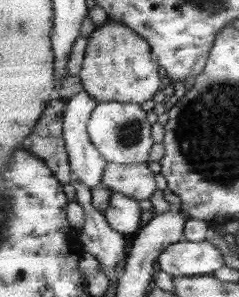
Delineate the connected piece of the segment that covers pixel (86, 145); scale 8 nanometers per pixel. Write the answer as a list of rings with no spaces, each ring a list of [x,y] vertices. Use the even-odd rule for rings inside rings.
[[[84,91],[64,99],[64,103],[62,135],[69,163],[69,171],[73,173],[73,176],[81,185],[85,185],[91,190],[94,186],[98,186],[101,183],[105,165],[107,164],[97,148],[93,146],[87,131],[87,122],[89,121],[90,114],[97,107],[97,104]]]

